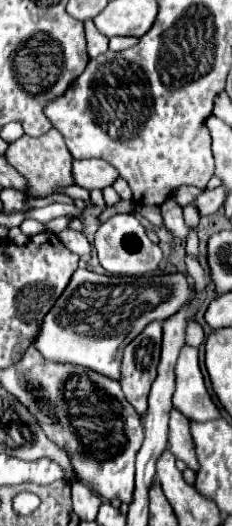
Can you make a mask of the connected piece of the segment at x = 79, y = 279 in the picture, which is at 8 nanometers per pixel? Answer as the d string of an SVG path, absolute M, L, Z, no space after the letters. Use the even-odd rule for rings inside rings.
M75 270L69 286L43 318L35 336L37 348L49 362L75 364L109 378L119 380L121 350L131 342L149 322L167 320L195 298L191 280L183 272L155 274L155 276L111 276L95 274L91 270ZM77 330L91 330L81 334ZM119 350L119 362L117 362Z

